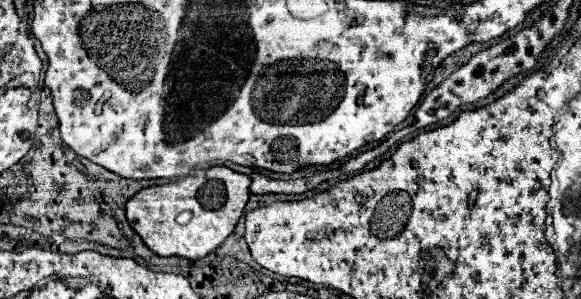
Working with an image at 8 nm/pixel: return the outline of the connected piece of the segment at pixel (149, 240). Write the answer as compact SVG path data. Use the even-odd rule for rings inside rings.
M225 166L197 170L193 176L183 180L139 190L125 206L127 222L155 254L199 260L213 252L235 230L249 200L249 184L249 176ZM183 210L189 210L193 218L187 224L177 224L175 216Z

